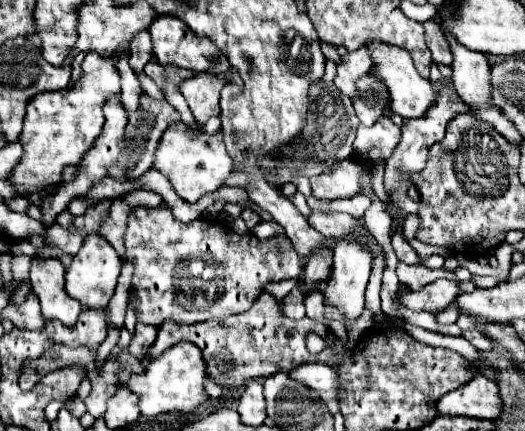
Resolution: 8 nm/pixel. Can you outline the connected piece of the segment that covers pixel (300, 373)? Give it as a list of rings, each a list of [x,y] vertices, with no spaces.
[[[305,363],[293,369],[291,373],[293,379],[309,385],[319,393],[319,397],[325,401],[329,407],[331,415],[339,411],[339,369],[325,365],[325,363]]]

